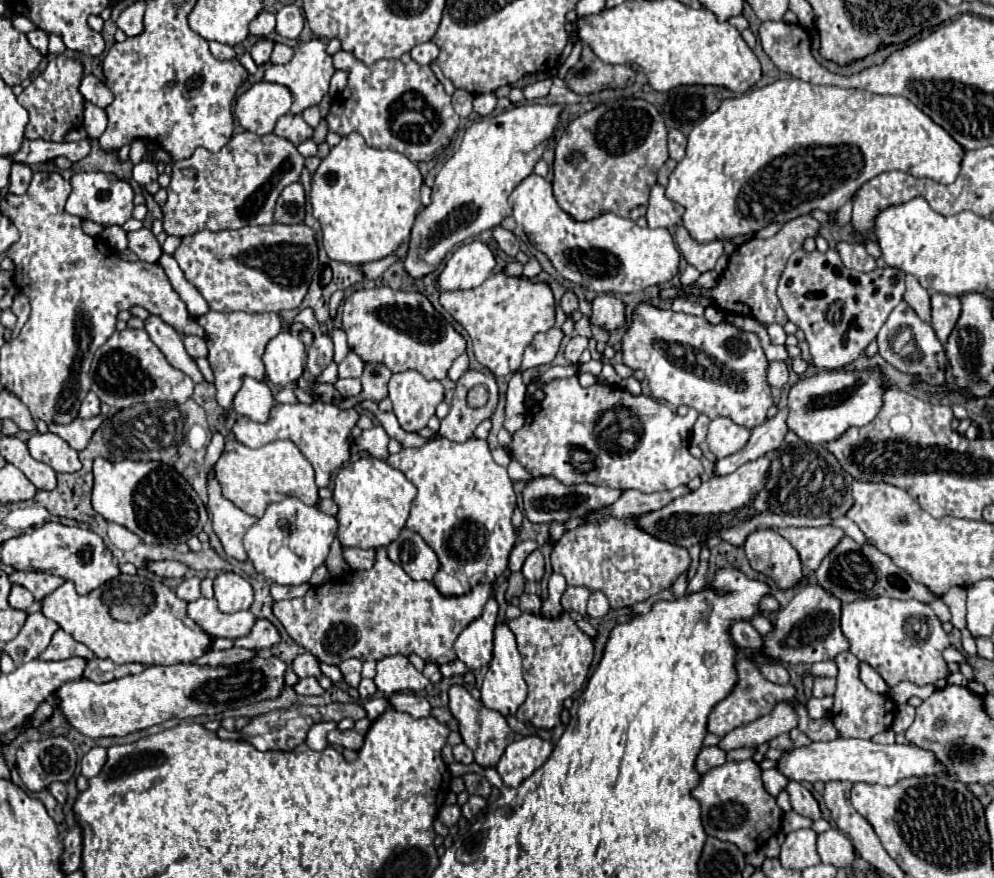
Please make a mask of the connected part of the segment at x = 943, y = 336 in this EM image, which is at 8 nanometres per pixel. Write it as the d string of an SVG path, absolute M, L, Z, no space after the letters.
M946 294L932 296L932 328L942 344L946 344L948 336L952 334L960 318L960 312L962 306L956 296L946 296Z

